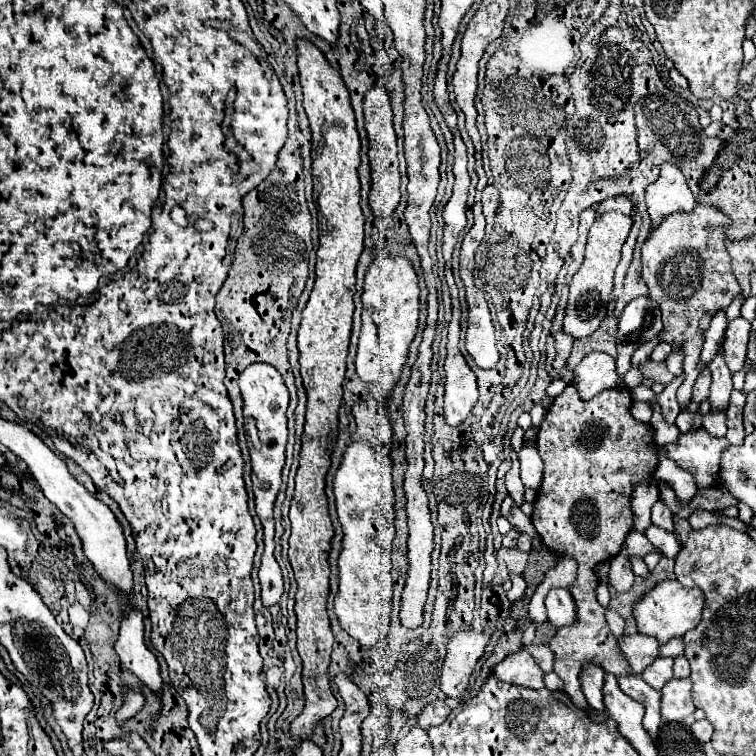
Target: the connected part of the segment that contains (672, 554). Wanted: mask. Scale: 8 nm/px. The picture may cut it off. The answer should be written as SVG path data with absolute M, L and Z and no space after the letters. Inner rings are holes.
M650 526L646 528L644 536L662 552L664 558L676 558L678 556L678 550L682 550L682 546L678 544L676 536L662 530L662 528L656 528L656 526Z

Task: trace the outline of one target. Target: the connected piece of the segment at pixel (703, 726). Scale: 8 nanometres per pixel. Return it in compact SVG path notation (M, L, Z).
M700 720L700 722L694 722L692 724L692 732L694 736L698 738L698 742L710 742L712 740L712 734L714 734L714 726L710 726L708 720Z

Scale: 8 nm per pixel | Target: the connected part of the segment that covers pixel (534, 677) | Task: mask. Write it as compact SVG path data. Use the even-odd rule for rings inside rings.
M524 650L508 654L498 666L494 666L494 676L506 684L526 686L534 690L544 688L544 672Z

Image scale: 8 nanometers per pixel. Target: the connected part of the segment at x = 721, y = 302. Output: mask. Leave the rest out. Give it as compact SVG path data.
M698 204L692 212L678 212L668 214L656 228L650 230L646 242L642 244L642 278L648 286L648 298L656 300L662 310L662 322L664 322L664 336L662 340L670 342L674 350L684 350L684 374L686 380L678 388L678 400L690 400L692 398L692 386L698 378L698 362L704 338L698 336L698 320L706 312L718 312L720 308L728 308L732 298L740 292L740 284L734 278L732 272L732 258L726 250L726 246L732 242L728 238L728 228L732 226L732 220L716 206L712 204Z

